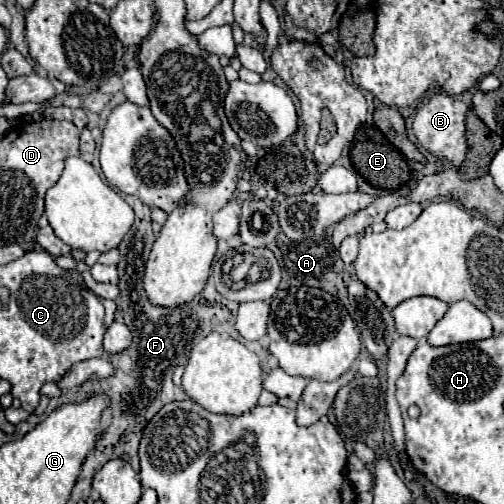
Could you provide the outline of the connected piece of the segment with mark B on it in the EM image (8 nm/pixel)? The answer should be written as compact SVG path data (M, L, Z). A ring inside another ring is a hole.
M433 95L425 105L419 107L415 113L413 121L413 133L419 139L419 143L431 151L433 155L449 159L455 167L459 167L465 159L467 153L467 143L465 143L465 113L467 105L451 95Z

